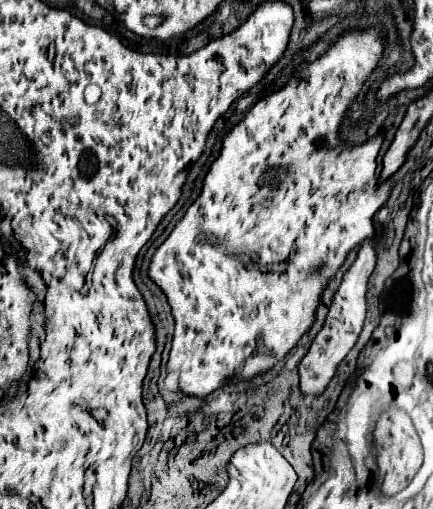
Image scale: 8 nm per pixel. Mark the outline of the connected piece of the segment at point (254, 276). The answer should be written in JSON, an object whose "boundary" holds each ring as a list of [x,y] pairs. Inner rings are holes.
{"boundary":[[[349,29],[349,31],[345,31],[339,37],[339,41],[333,47],[329,47],[329,51],[325,55],[321,55],[317,61],[307,65],[297,75],[297,81],[293,77],[291,83],[285,89],[265,97],[263,101],[259,101],[245,115],[245,119],[223,137],[221,155],[215,159],[209,173],[205,175],[201,195],[187,209],[187,213],[177,223],[173,233],[165,239],[165,243],[155,251],[151,267],[149,267],[149,277],[163,289],[163,293],[165,293],[165,297],[167,297],[171,309],[173,309],[173,317],[175,317],[175,335],[173,335],[173,345],[171,345],[167,369],[175,371],[179,375],[179,389],[183,393],[205,397],[211,391],[225,385],[227,379],[251,379],[257,373],[271,369],[279,359],[283,359],[295,347],[295,343],[311,327],[315,309],[317,309],[319,299],[321,299],[321,291],[325,289],[327,281],[337,273],[337,269],[343,265],[347,253],[351,249],[359,247],[365,239],[371,239],[375,235],[373,215],[377,213],[379,207],[385,205],[389,191],[391,191],[391,183],[385,181],[383,185],[377,185],[377,175],[375,175],[375,157],[379,153],[383,137],[377,135],[375,139],[369,139],[363,145],[343,147],[339,143],[337,131],[339,131],[339,125],[343,121],[343,115],[345,115],[349,103],[355,99],[355,95],[361,89],[365,77],[375,69],[375,65],[381,57],[381,51],[383,51],[381,35],[383,35],[383,29],[369,29],[369,31]]]}

